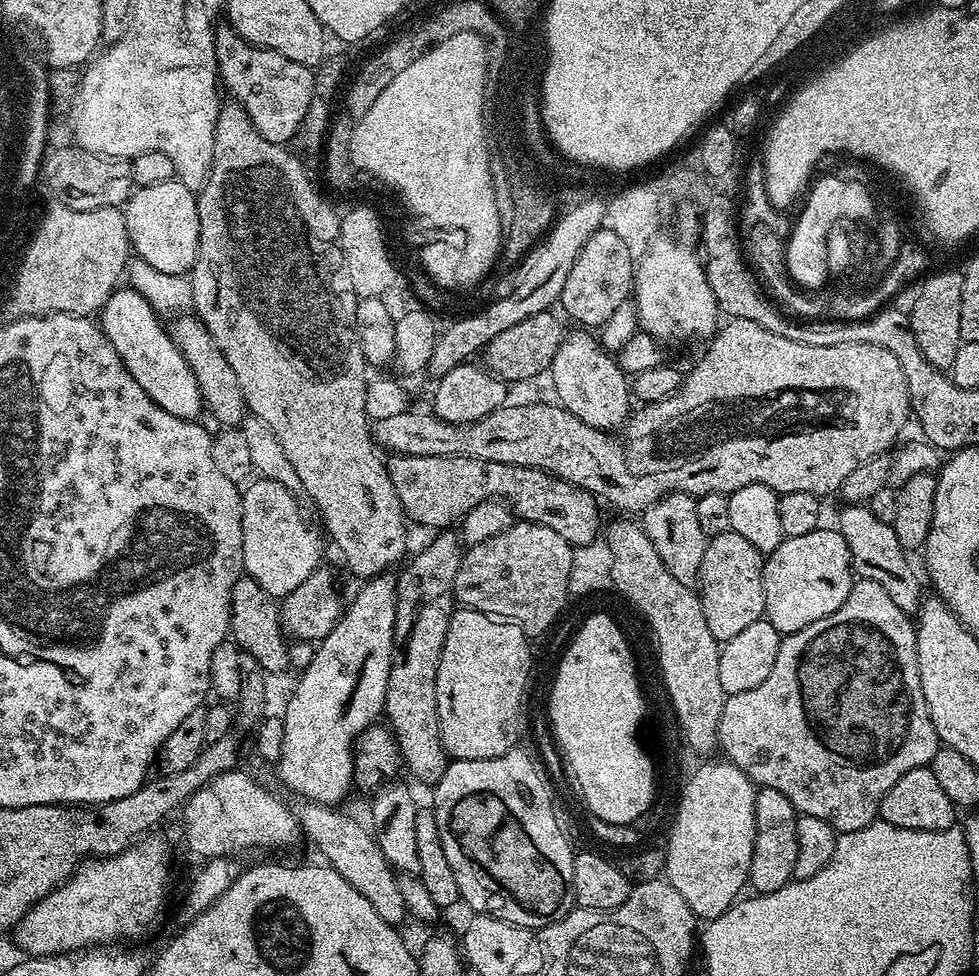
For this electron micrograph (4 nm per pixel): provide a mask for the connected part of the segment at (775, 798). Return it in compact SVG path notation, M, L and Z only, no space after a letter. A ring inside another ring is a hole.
M760 788L754 802L756 833L754 834L754 854L748 871L748 884L757 893L782 890L794 880L794 862L798 862L797 810L779 790Z

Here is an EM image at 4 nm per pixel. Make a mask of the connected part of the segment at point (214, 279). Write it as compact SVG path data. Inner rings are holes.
M221 103L220 113L214 126L212 169L208 175L208 181L199 189L196 198L200 241L196 261L190 273L192 308L195 315L199 316L202 323L210 330L214 340L218 342L218 348L222 350L222 354L226 354L226 362L230 362L230 370L234 370L234 374L238 378L240 394L244 398L247 411L251 415L262 418L262 422L266 422L266 426L270 426L270 430L274 430L274 438L278 438L282 451L286 453L286 459L293 464L294 471L298 474L298 482L302 482L303 495L309 496L313 506L320 511L320 516L324 519L325 529L323 528L323 531L326 536L326 531L328 531L327 539L329 541L332 539L336 543L336 548L344 555L349 570L354 575L360 576L359 578L383 576L392 570L392 567L395 569L405 559L404 551L408 548L409 525L406 523L402 502L398 502L394 482L390 482L385 457L378 451L374 432L366 414L366 386L370 373L364 362L360 339L356 336L358 297L350 280L343 250L338 243L341 217L324 201L323 194L312 185L312 180L308 176L311 176L309 169L305 168L301 160L297 158L295 151L289 150L283 144L266 142L266 138L262 138L262 134L258 134L254 122L250 122L250 114L246 114L246 110L241 104Z

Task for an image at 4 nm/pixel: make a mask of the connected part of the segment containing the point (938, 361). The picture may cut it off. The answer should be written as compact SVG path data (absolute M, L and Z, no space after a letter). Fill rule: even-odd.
M963 271L936 272L925 275L919 281L920 289L912 300L910 315L914 338L918 338L918 346L934 367L941 370L951 369L954 354L958 354L958 346L962 343L960 338L960 319L962 311L962 282ZM933 275L933 276L932 276Z

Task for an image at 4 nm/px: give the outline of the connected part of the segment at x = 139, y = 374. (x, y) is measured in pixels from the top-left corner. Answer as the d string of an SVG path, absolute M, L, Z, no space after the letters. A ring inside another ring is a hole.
M127 286L117 287L100 309L98 323L134 382L146 390L158 407L183 420L196 420L199 412L205 411L204 396L200 392L198 378L194 378L194 370L190 370L186 358L172 340L165 321L152 309L150 302L142 298L142 294Z

